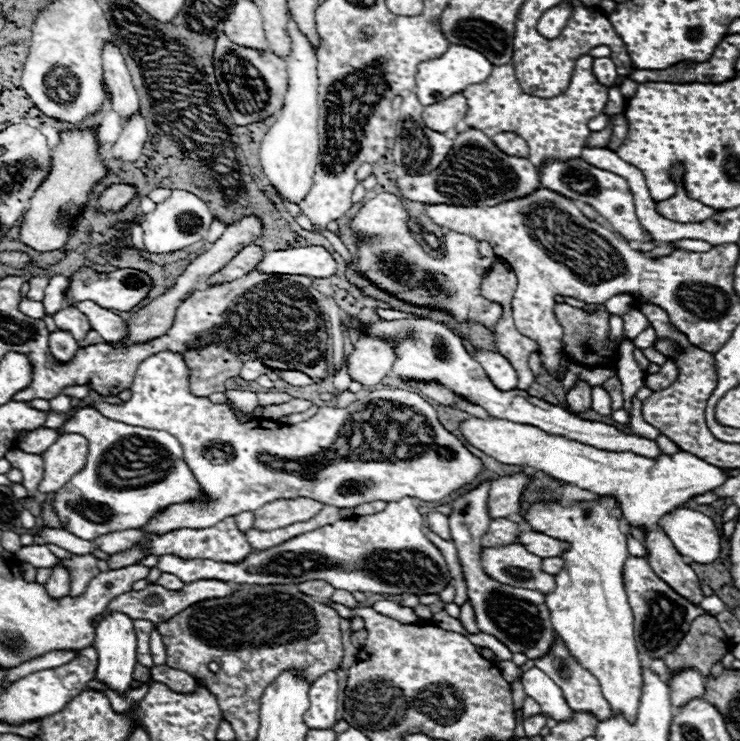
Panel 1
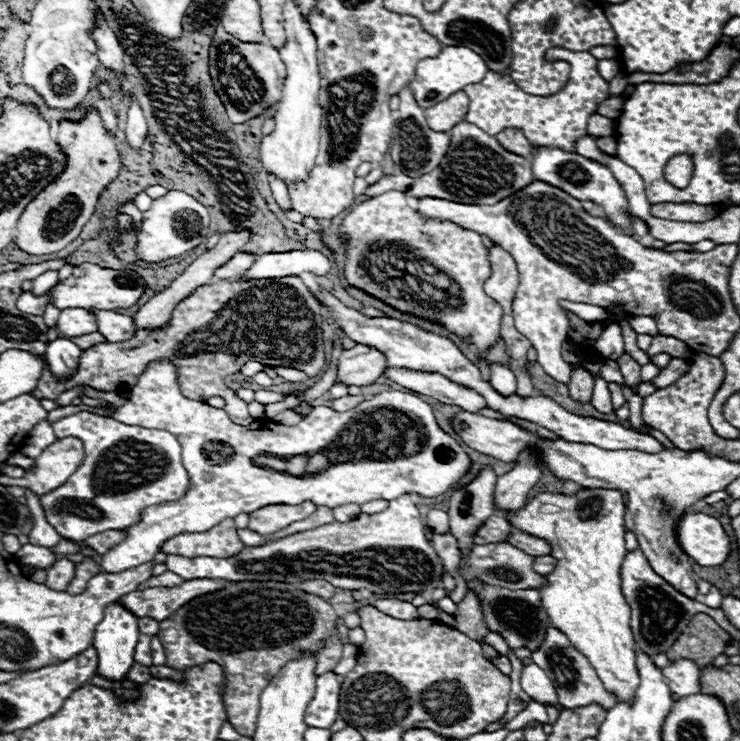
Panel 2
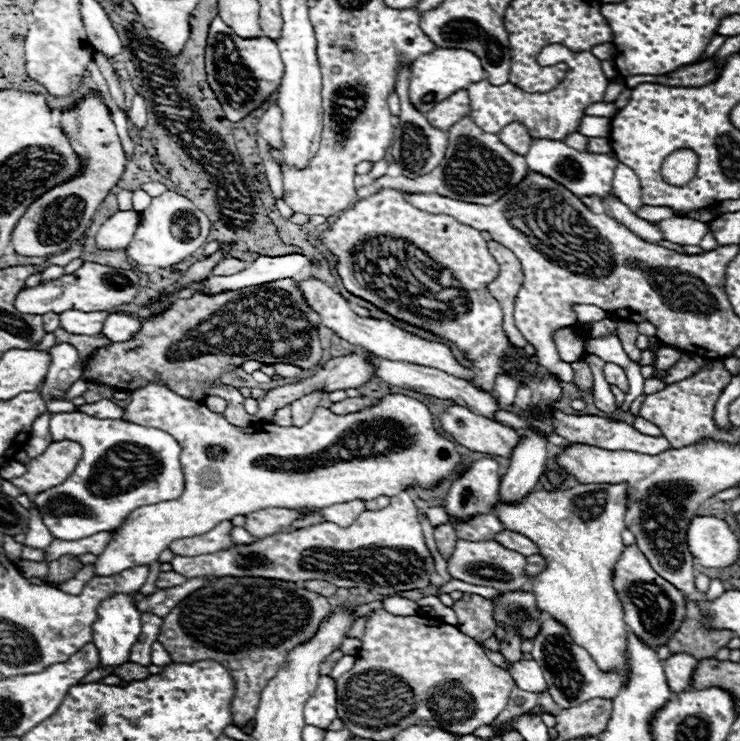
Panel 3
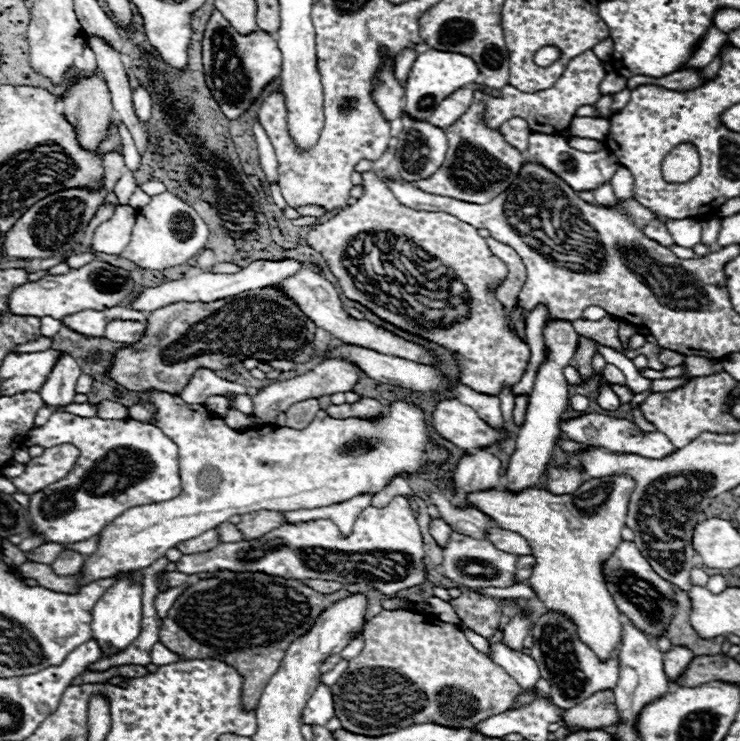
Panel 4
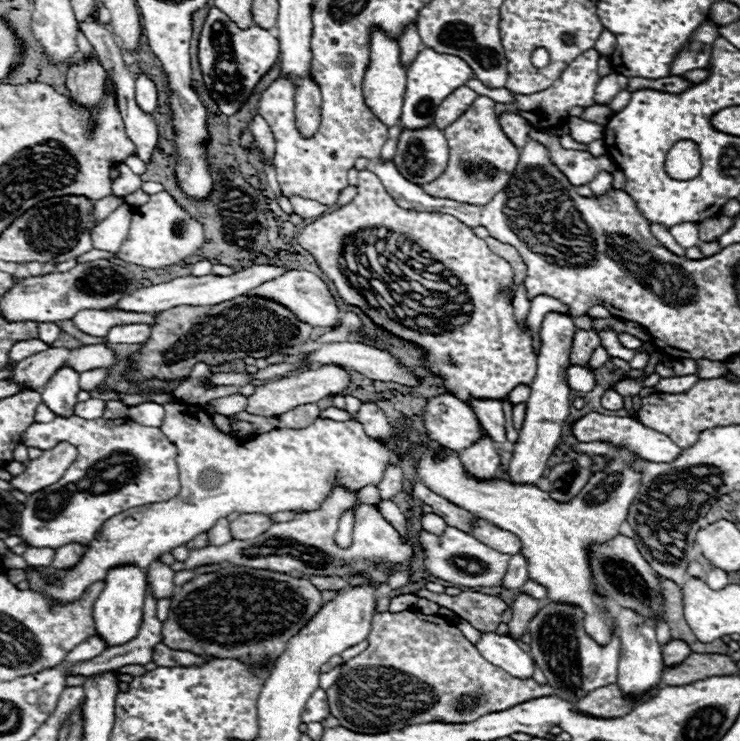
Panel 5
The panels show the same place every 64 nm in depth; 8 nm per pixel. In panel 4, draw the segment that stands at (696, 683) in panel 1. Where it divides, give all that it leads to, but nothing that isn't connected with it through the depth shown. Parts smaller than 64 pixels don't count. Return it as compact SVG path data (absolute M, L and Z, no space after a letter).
M672 646L670 650L664 652L664 670L670 682L674 682L680 672L684 672L684 668L690 664L692 660L692 652L684 646Z

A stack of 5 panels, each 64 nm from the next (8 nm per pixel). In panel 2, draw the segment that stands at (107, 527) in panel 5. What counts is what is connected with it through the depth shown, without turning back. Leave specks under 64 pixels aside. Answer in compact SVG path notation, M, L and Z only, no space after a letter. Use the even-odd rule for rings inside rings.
M162 360L146 368L138 384L132 388L128 402L120 406L112 418L132 426L160 428L172 432L182 446L182 464L190 476L190 488L188 494L184 494L176 502L156 504L140 512L140 520L124 530L126 538L102 556L100 568L102 572L110 572L110 574L152 562L154 556L160 552L160 546L172 536L178 536L182 532L206 532L226 518L234 518L238 514L250 514L270 504L314 502L316 506L334 508L342 504L364 504L378 498L394 500L396 496L410 492L426 498L434 498L444 494L448 488L452 488L470 468L470 458L462 450L462 446L454 438L450 438L444 430L440 430L440 426L436 424L432 406L422 402L414 394L398 392L398 390L380 392L378 396L358 404L354 410L348 412L334 412L328 406L316 406L312 414L296 426L282 426L270 420L266 420L266 426L264 420L256 420L250 426L238 426L230 422L224 410L212 408L206 402L184 398L176 384L176 368L168 360ZM326 446L330 446L330 460L334 458L336 462L332 462L328 470L322 470L318 474L292 476L286 472L276 472L268 466L254 464L254 458L260 454L272 454L286 460L292 456L302 456L302 454L310 456L322 452Z

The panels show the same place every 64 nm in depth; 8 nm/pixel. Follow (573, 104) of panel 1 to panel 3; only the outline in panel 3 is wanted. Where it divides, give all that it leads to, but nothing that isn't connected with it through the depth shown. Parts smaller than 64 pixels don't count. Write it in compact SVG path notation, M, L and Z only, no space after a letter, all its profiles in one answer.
M551 44L538 54L540 66L552 66L560 62L568 64L566 76L556 88L544 94L522 92L512 82L506 82L502 86L492 86L488 84L488 80L482 80L468 86L472 120L476 120L476 124L480 124L484 132L498 134L510 122L522 122L532 138L544 136L550 140L564 140L568 134L578 130L578 122L584 116L584 108L602 100L608 80L602 72L600 60L592 52L568 52L568 49L560 44Z

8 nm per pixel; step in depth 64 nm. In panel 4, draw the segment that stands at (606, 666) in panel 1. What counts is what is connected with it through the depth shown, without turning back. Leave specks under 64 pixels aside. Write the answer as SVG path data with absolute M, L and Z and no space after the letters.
M612 476L584 482L572 496L554 496L548 490L538 488L526 488L524 492L492 488L488 492L466 494L466 500L490 516L496 526L526 538L532 548L532 556L536 556L532 576L528 578L534 592L546 608L556 608L576 620L580 640L586 640L600 660L608 660L608 656L620 646L622 638L620 612L604 588L600 564L622 540L620 530L624 526L634 488L634 478Z

